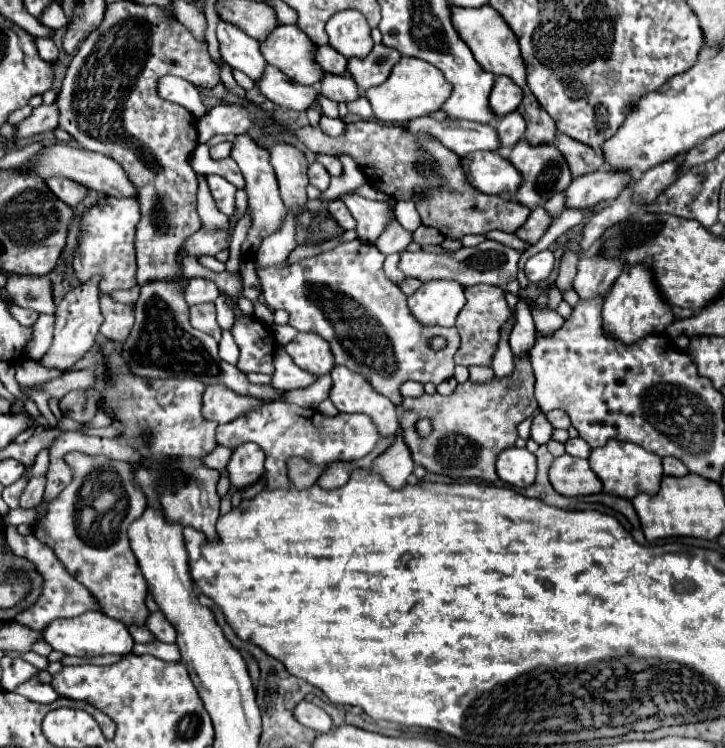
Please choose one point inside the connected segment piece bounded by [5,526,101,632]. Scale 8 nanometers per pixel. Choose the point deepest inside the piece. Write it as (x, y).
(62, 596)

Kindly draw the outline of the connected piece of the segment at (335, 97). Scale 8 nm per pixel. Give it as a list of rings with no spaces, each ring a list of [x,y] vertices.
[[[325,74],[321,80],[321,92],[331,98],[333,102],[353,102],[361,98],[359,86],[351,76],[335,76],[335,74]]]

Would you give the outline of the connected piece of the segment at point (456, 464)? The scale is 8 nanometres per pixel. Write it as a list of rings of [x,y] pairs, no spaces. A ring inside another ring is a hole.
[[[515,358],[515,372],[507,378],[493,378],[485,384],[463,382],[457,384],[455,392],[449,396],[423,394],[419,398],[401,400],[401,428],[403,442],[407,444],[415,464],[427,468],[435,474],[445,474],[453,480],[485,480],[495,482],[495,460],[505,448],[515,446],[517,426],[537,412],[539,404],[533,394],[535,376],[531,372],[529,360]],[[419,418],[429,418],[433,422],[433,432],[421,438],[415,432],[415,422]]]

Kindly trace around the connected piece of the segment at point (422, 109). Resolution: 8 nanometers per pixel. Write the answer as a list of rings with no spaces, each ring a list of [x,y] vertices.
[[[403,56],[401,62],[393,68],[387,82],[383,82],[381,86],[369,88],[365,96],[373,106],[375,118],[387,124],[405,124],[413,118],[429,116],[437,112],[445,104],[445,100],[451,96],[451,90],[453,90],[451,84],[447,84],[443,74],[435,66],[427,64],[425,60]]]

